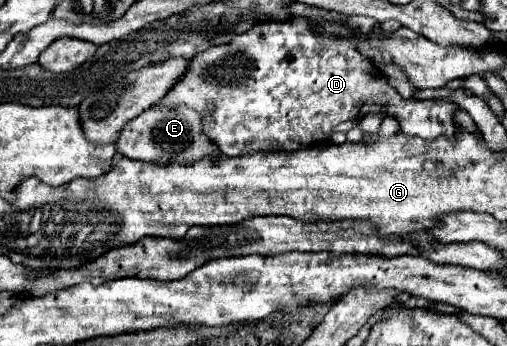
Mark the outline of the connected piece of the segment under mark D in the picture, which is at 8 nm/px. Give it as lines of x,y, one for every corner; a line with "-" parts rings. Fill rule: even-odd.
304,18
284,20
284,22
264,22
254,24
246,34
238,36
236,44
218,46
216,52
198,54
186,76
178,82
178,88
168,92
162,102
186,102
192,104
198,112
204,110
208,102
214,102
216,112
204,118
208,136
218,144
220,152
226,156
244,156
254,152
272,152
272,150
300,150
310,148
326,140
334,126
344,120
360,120
364,112
380,112
394,116
400,124
400,132
406,136
418,136
424,140
436,140
438,136
448,136
450,140
456,134
454,114
460,106
450,98
434,100
404,100
383,76
366,74
378,70
370,60
366,60
350,40
324,38
318,36

